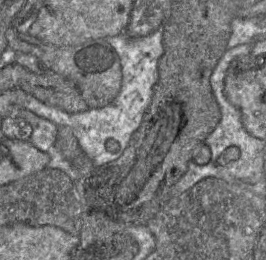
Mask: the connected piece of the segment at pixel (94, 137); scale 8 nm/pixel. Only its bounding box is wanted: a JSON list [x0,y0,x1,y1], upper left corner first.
[24,28,164,167]

